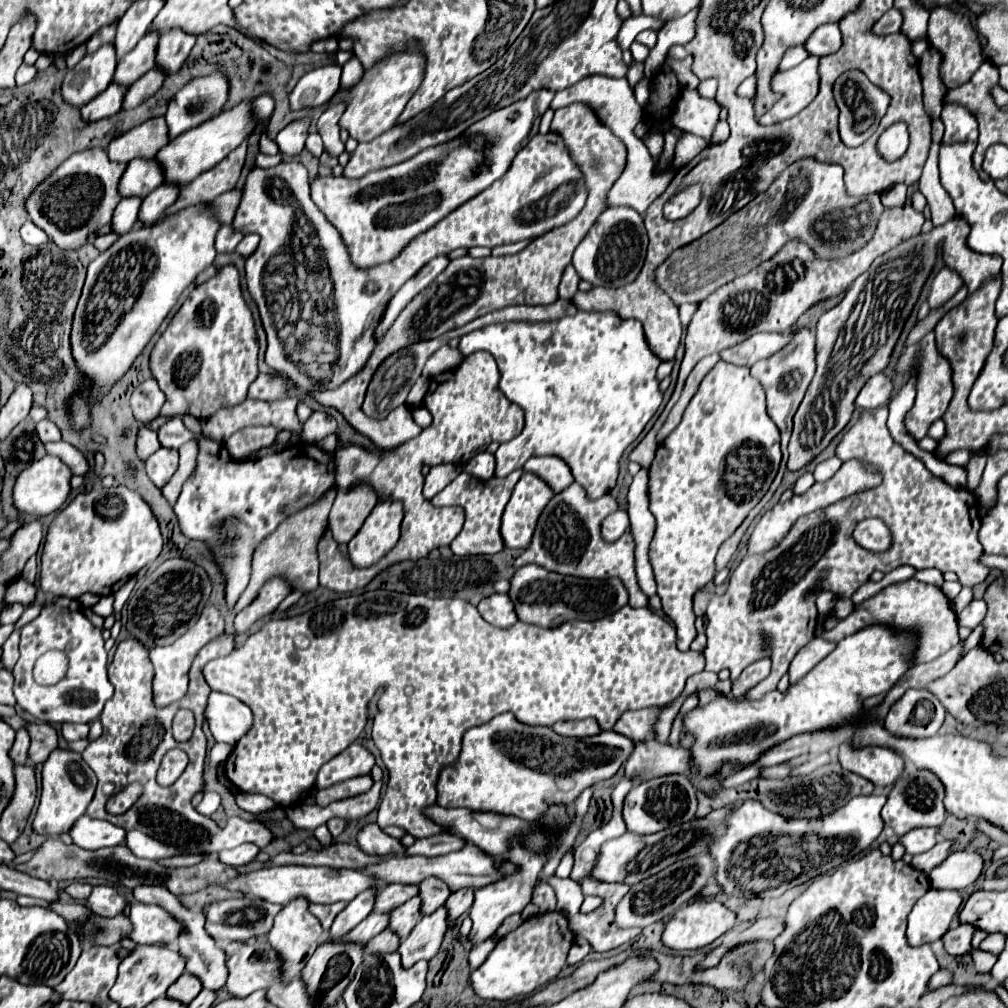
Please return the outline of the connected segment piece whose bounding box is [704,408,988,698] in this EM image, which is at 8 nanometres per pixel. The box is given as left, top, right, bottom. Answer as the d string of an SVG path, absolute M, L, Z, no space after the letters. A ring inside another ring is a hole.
M876 408L862 414L836 446L836 456L840 460L862 460L876 466L882 484L802 516L774 550L758 556L744 556L730 576L726 594L710 600L706 612L706 670L720 672L722 668L728 668L732 672L730 678L736 680L750 662L766 654L762 646L764 636L768 634L772 640L768 650L772 656L772 672L756 684L756 688L750 688L744 698L760 698L776 690L776 684L786 674L794 654L814 638L816 596L822 590L830 590L840 598L850 598L864 582L868 582L874 570L888 574L902 564L912 564L920 570L952 570L964 586L974 586L988 576L988 568L978 562L982 544L978 539L980 516L978 512L974 514L977 510L970 510L964 500L964 490L956 490L934 476L920 458L894 442L886 418L888 408ZM864 518L884 520L892 532L892 548L886 552L870 552L856 544L852 532Z

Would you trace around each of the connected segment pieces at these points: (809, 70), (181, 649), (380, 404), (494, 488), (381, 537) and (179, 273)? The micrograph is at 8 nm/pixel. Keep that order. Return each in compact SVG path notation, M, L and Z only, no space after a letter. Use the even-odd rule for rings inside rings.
M808 56L802 64L796 68L784 70L784 57L782 58L778 72L772 78L772 91L778 93L778 102L758 118L760 126L772 126L782 120L788 120L796 116L800 110L804 110L818 94L818 58Z
M208 604L204 608L200 620L184 636L180 636L174 644L150 650L150 660L152 660L154 672L156 672L154 674L154 706L156 708L164 708L164 706L168 706L168 704L186 696L186 692L188 692L188 672L190 672L192 660L196 658L200 648L204 648L208 642L220 638L222 634L224 634L224 620L222 620L220 612L212 604Z
M432 338L432 340L420 340L410 344L408 348L402 348L398 352L394 352L392 356L388 356L378 370L374 372L368 392L366 392L366 400L364 400L364 412L372 418L386 418L388 412L392 412L396 406L406 402L406 396L412 388L412 384L422 376L422 368L426 364L426 360L442 346L440 338Z
M514 470L506 478L490 478L490 480L476 480L474 476L468 476L462 472L448 488L444 488L440 494L432 498L434 506L462 506L466 512L466 522L462 532L452 540L450 548L458 556L476 556L476 554L496 554L504 548L502 536L500 536L500 516L504 512L504 506L510 500L510 494L520 480L524 472Z
M378 500L358 534L348 543L349 557L360 568L368 568L386 556L400 538L404 504L400 500Z
M198 204L184 210L178 210L176 214L168 214L160 220L160 224L144 226L144 228L132 228L128 234L120 236L116 244L112 244L106 252L102 252L96 260L88 266L86 284L82 288L82 296L74 314L72 322L72 358L76 360L76 366L88 382L78 388L70 400L68 400L68 414L72 430L82 432L84 428L92 426L92 404L104 392L110 392L114 384L122 380L122 376L132 368L134 360L140 356L140 352L146 348L150 338L158 332L160 324L168 316L168 312L178 302L180 294L196 280L196 276L206 270L214 258L216 258L216 232L222 228L222 222L216 216L214 204Z

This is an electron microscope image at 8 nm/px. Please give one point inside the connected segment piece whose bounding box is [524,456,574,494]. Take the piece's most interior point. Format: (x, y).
(551, 469)

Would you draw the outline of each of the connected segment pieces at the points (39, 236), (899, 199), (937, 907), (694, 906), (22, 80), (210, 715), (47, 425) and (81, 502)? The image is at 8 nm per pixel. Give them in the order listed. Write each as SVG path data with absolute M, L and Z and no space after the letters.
M32 220L24 222L24 226L20 228L20 234L22 234L22 240L30 246L40 246L40 244L48 242L48 236L42 232L42 228L36 228L36 224L32 224Z
M896 184L896 186L892 186L888 192L882 194L882 204L884 204L886 208L890 208L890 206L900 206L900 204L904 204L904 200L906 200L906 186L904 186L904 184Z
M928 890L907 918L906 937L912 947L932 944L948 932L962 898L958 890Z
M694 900L672 914L670 922L664 926L662 942L664 942L664 946L674 948L674 950L702 948L702 946L712 944L720 934L730 930L736 922L738 922L736 914L730 912L722 902L718 902L718 900Z
M22 64L22 66L18 68L18 72L16 72L16 84L18 84L18 86L24 86L24 84L28 84L34 76L36 76L36 68L34 68L34 66L28 66L28 64Z
M212 692L208 698L206 720L216 742L236 744L236 740L240 740L252 726L254 716L252 710L238 698L222 692Z
M40 420L40 422L36 424L36 434L38 434L38 438L40 438L42 442L56 442L56 440L60 440L60 430L58 430L58 426L56 426L54 422L50 422L50 420Z
M122 486L94 488L78 494L48 526L40 588L50 596L80 598L84 592L98 596L114 594L140 568L152 564L162 552L162 532L152 508L144 498Z

